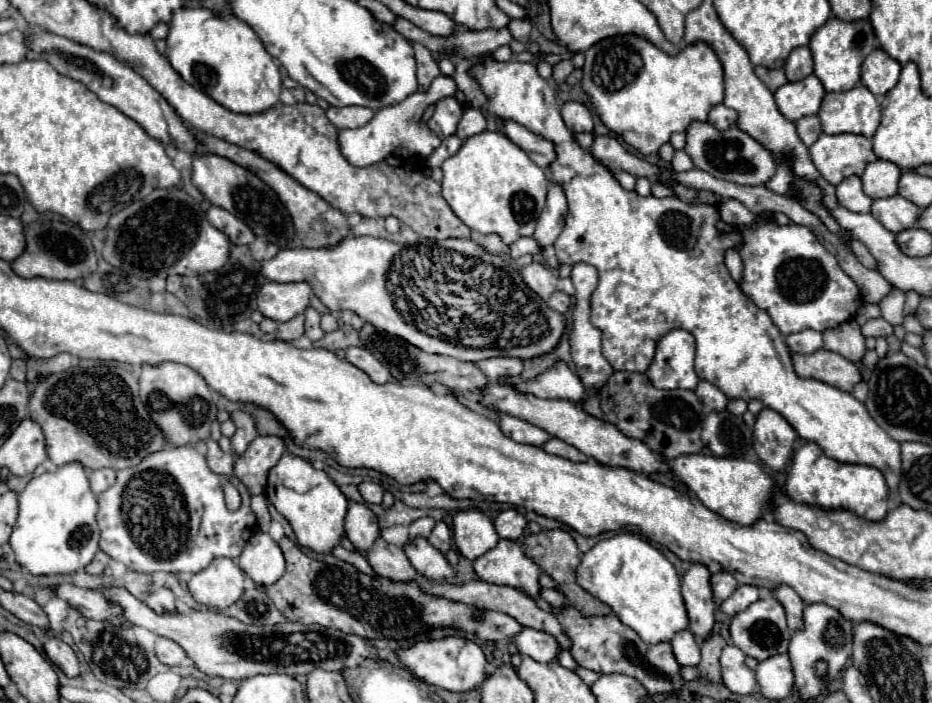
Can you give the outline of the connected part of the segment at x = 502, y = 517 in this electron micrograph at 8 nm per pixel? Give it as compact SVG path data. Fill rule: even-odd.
M506 509L494 519L494 527L496 527L496 533L502 539L518 539L524 533L526 519L524 519L524 515L520 511Z

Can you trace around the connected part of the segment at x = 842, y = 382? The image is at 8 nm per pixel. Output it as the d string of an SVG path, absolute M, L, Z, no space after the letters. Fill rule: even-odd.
M818 349L814 355L792 355L792 361L800 377L830 383L846 393L852 393L854 385L862 381L858 365L826 349Z

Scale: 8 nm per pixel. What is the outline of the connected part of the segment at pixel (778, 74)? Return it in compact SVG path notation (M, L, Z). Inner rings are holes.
M756 67L756 75L766 83L770 93L776 93L780 85L784 85L788 79L782 69L766 69L766 67Z

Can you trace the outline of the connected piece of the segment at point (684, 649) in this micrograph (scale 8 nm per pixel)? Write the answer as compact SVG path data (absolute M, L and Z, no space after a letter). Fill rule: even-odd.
M688 629L674 635L674 639L670 643L672 643L672 651L674 651L674 657L676 657L678 665L682 665L682 667L696 667L698 665L700 645Z

